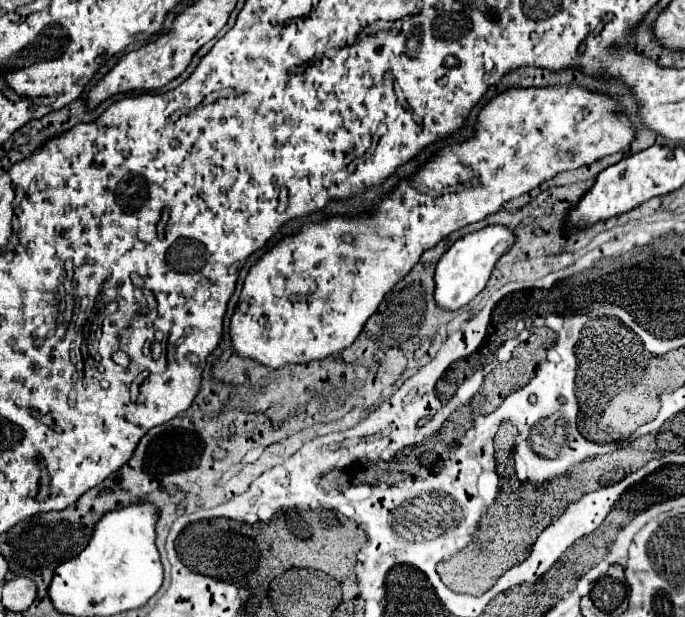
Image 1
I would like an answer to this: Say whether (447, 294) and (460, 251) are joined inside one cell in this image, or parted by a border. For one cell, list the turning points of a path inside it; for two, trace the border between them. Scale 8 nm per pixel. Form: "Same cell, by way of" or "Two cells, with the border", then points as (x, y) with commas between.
Same cell, by way of (467, 275)

